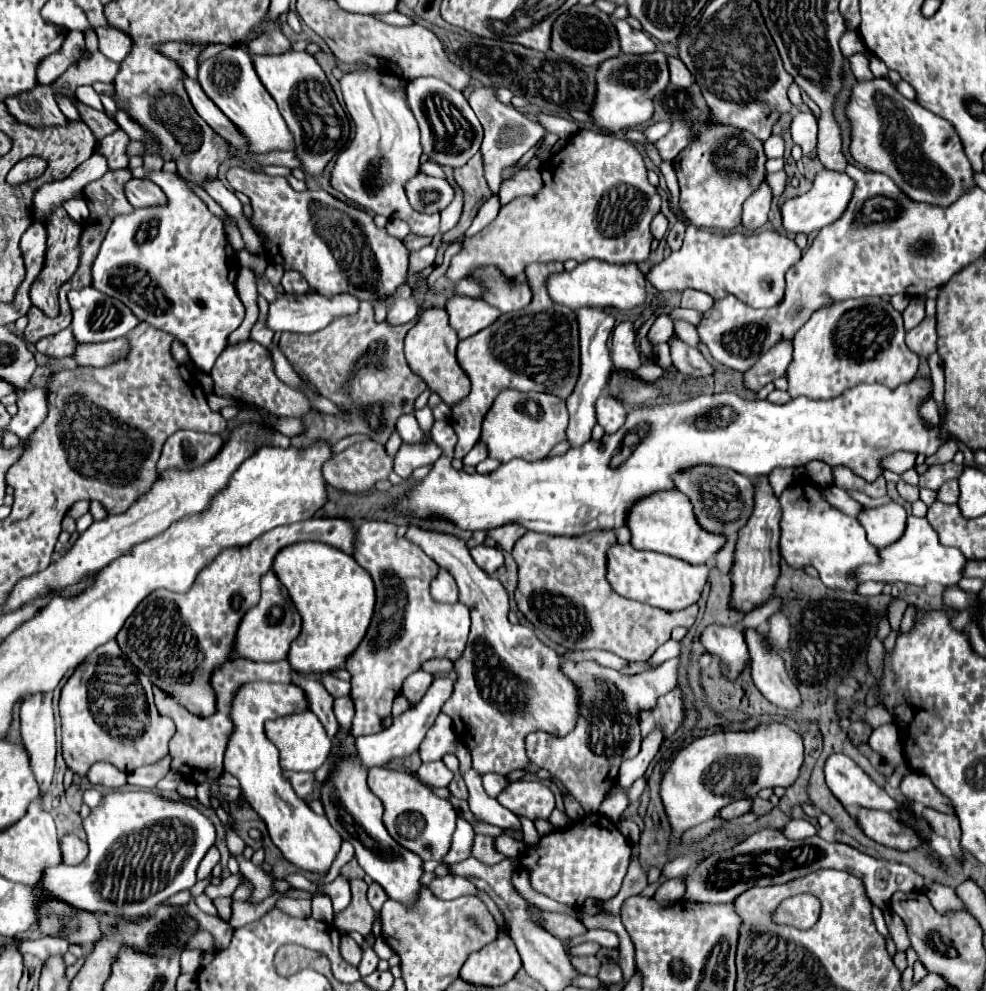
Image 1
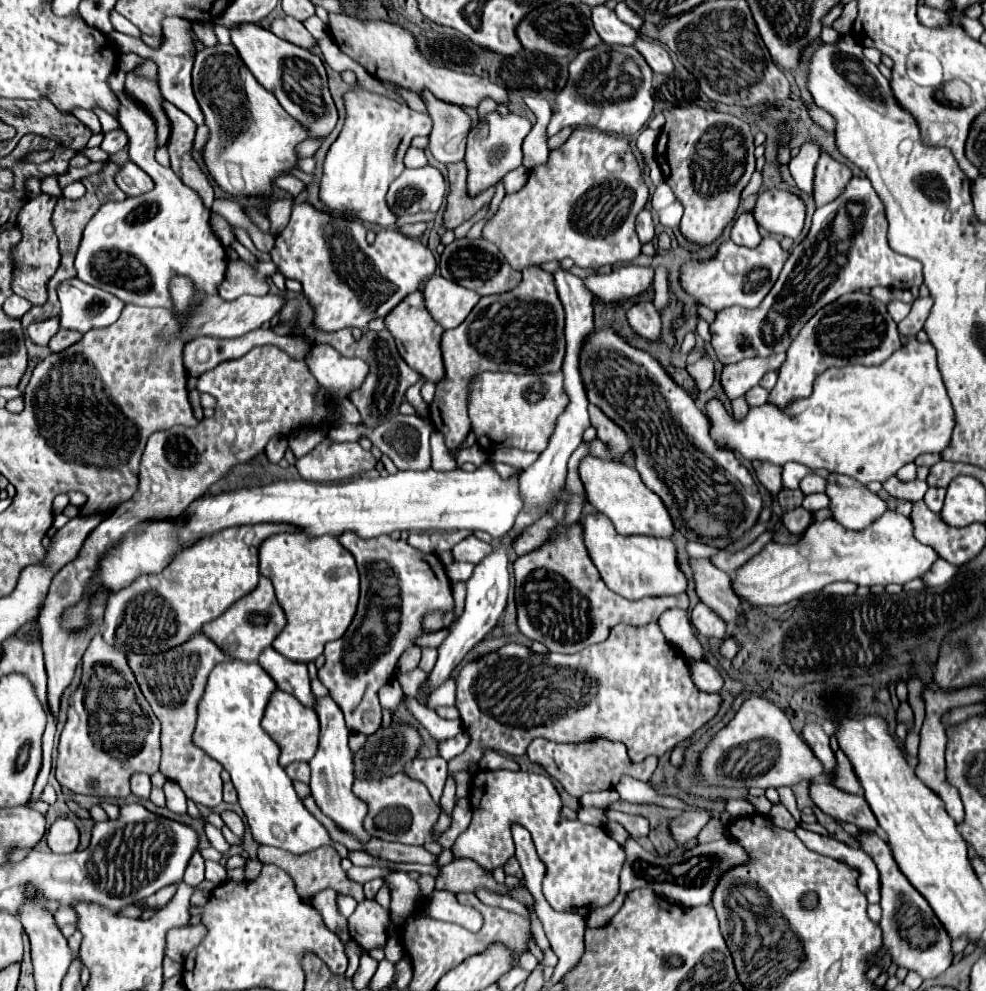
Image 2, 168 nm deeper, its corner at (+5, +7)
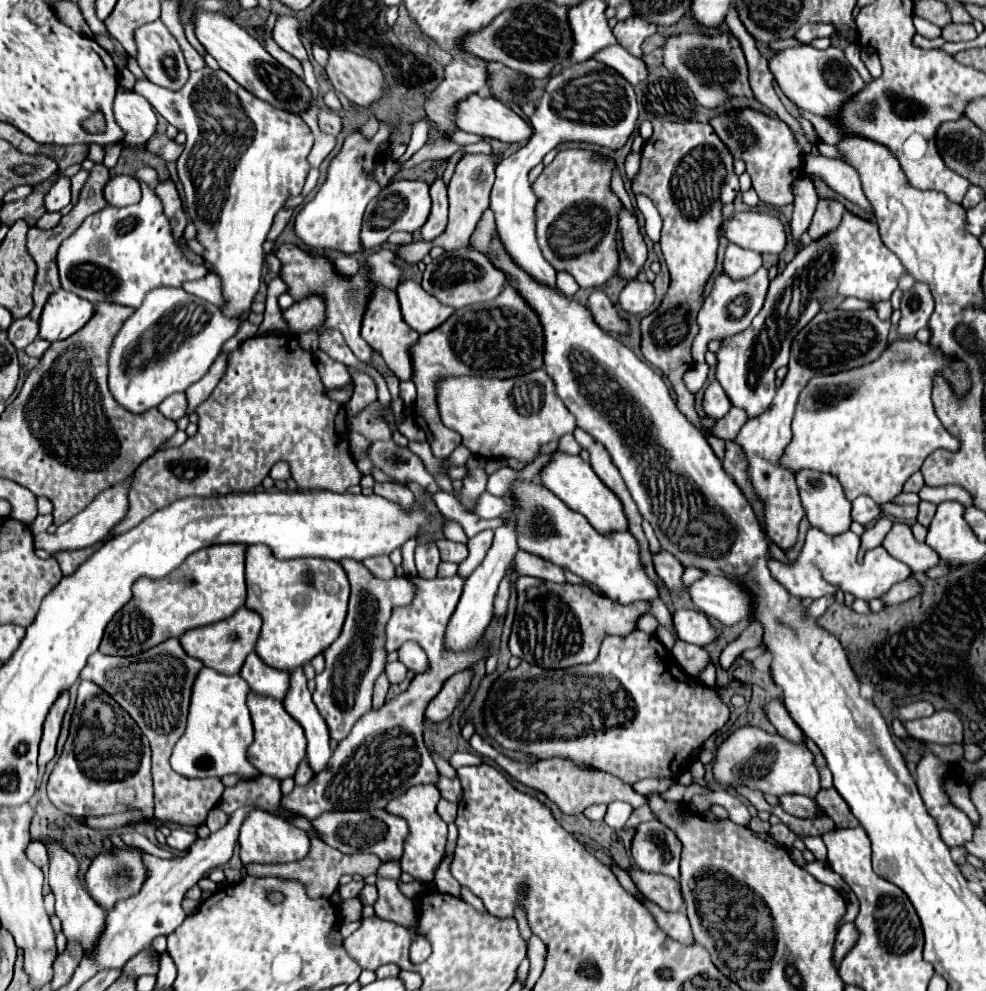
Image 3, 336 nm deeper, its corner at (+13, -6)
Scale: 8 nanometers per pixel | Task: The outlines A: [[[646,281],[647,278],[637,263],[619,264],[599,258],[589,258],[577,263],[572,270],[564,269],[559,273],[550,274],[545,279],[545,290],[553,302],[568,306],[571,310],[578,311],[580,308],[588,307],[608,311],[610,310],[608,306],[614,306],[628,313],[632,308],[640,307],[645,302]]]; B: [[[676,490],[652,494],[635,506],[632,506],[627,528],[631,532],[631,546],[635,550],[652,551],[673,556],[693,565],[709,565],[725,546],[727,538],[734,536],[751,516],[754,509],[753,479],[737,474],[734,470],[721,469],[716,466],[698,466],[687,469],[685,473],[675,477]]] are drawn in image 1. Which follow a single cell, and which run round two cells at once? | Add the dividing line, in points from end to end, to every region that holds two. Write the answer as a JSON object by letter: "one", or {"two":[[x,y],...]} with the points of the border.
{"A":"one","B":{"two":[[676,489],[690,499],[695,516],[704,528],[716,533],[723,533],[727,537]]}}

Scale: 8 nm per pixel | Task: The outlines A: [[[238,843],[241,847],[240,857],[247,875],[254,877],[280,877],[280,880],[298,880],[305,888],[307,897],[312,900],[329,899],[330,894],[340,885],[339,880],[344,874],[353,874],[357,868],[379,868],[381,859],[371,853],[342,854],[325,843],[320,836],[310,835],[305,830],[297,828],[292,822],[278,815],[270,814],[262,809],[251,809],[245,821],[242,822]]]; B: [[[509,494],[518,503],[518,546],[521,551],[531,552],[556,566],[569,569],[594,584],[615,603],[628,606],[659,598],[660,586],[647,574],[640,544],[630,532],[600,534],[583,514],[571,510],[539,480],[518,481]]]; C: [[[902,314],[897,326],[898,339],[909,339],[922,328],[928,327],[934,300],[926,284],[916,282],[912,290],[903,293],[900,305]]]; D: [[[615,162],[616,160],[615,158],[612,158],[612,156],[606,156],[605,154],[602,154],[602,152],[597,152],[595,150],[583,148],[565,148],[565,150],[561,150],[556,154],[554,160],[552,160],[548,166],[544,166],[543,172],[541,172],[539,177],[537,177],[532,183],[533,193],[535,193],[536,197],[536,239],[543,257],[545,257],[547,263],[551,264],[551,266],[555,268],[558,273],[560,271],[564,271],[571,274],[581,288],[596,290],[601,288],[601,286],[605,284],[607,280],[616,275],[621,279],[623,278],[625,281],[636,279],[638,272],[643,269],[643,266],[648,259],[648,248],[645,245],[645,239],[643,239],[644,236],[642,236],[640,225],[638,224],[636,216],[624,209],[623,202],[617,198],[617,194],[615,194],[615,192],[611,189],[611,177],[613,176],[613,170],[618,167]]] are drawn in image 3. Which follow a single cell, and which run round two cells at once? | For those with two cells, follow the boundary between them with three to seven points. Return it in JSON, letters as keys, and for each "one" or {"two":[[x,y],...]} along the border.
{"A":{"two":[[310,835],[309,849],[301,859],[285,863],[250,862],[244,865]]},"B":"one","C":"one","D":{"two":[[624,209],[618,214],[617,222],[621,253],[618,268],[615,271],[616,274]]}}

